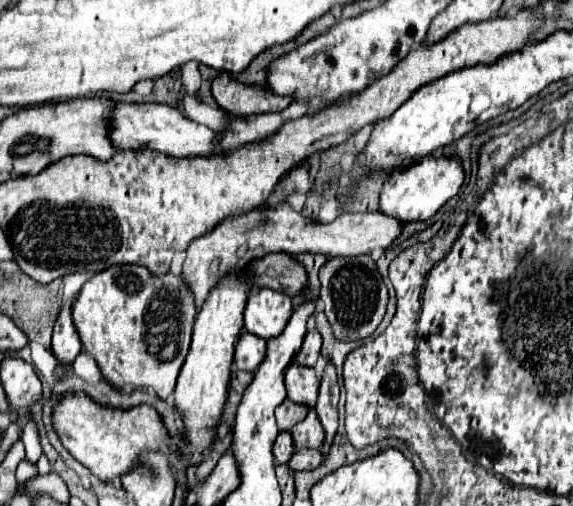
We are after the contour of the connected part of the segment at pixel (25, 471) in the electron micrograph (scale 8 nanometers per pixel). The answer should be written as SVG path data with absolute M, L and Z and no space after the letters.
M26 459L22 460L16 469L16 478L19 483L26 482L31 478L38 475L38 472L34 465L32 465Z

